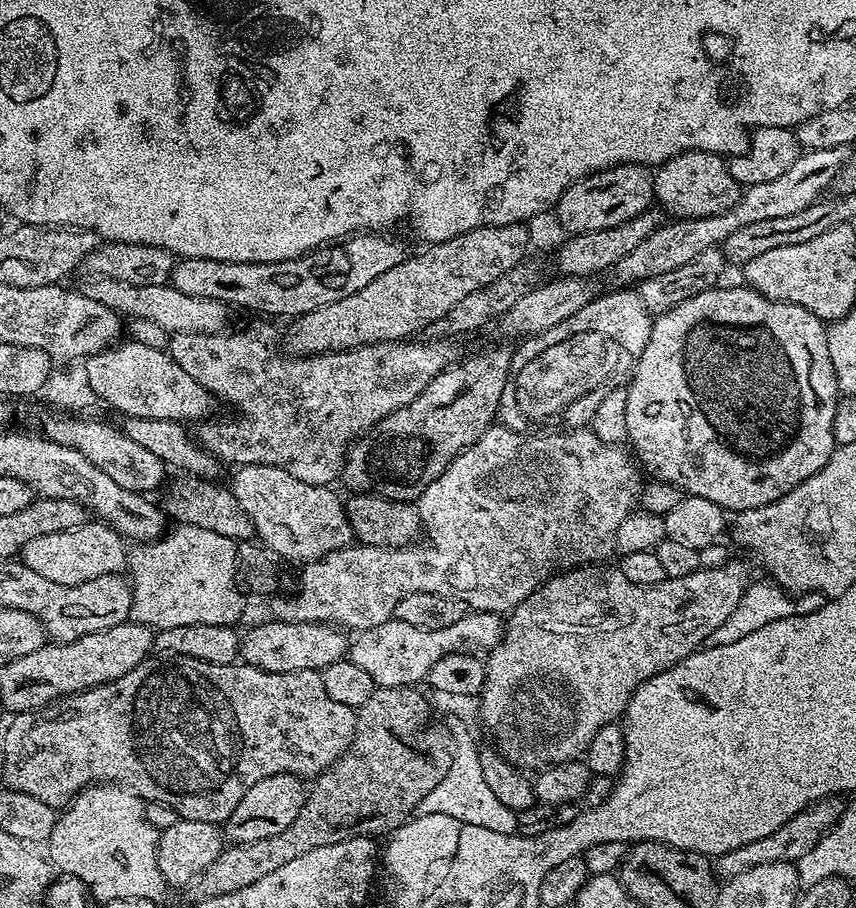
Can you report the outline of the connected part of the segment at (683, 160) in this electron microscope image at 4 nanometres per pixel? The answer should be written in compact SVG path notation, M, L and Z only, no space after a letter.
M683 152L667 160L655 169L652 190L657 205L668 216L681 220L693 220L699 216L722 214L738 202L742 185L730 174L728 160L717 152Z

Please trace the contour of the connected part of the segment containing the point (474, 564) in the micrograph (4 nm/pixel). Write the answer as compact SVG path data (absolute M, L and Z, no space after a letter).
M493 426L488 429L478 443L466 449L464 453L454 460L452 465L418 498L420 518L426 539L415 546L406 548L383 548L382 546L370 546L359 542L353 543L347 548L339 548L330 554L326 554L322 560L313 560L303 565L304 573L300 576L300 589L296 596L288 596L285 600L276 600L272 604L271 615L278 620L286 622L302 622L303 624L323 624L325 622L337 625L345 630L361 632L370 626L382 626L382 622L394 617L394 606L406 598L406 594L442 594L453 596L459 600L465 600L469 609L477 612L511 613L513 608L519 606L526 597L534 594L542 585L551 580L556 573L569 572L571 568L587 566L597 562L607 561L608 555L616 552L616 539L618 538L618 525L622 518L637 507L642 496L642 480L640 484L641 469L634 459L631 451L625 450L619 444L607 444L600 437L584 426L573 427L573 432L540 432L537 436L527 436L524 432L515 432L512 428L500 428Z

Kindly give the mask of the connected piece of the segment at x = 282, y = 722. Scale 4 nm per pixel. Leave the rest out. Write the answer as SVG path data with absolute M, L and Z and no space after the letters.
M152 654L148 659L134 666L130 674L122 674L122 678L114 678L114 682L106 682L97 688L85 692L76 692L72 696L64 696L48 704L45 708L35 708L33 712L18 712L11 717L8 729L4 732L2 750L6 754L6 774L2 777L7 787L16 792L30 794L30 798L38 798L46 802L46 806L60 810L72 803L82 789L101 782L111 782L125 788L131 788L135 796L145 802L153 800L156 804L165 804L170 811L182 820L194 822L210 822L220 826L234 814L234 806L242 802L242 794L254 786L254 782L262 782L262 778L270 778L274 774L288 772L291 776L315 778L331 766L335 760L342 758L354 742L357 709L342 706L342 702L334 702L330 694L326 694L326 686L322 684L320 672L317 670L294 670L293 672L267 672L243 662L218 666L218 662L202 662L202 658L190 658L175 654Z

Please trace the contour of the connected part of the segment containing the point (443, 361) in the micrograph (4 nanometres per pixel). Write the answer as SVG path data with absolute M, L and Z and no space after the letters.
M263 319L253 320L256 320L253 324L227 334L171 333L167 351L178 362L178 366L182 366L186 374L190 374L206 391L211 392L217 401L224 403L225 400L230 407L237 408L244 415L237 420L205 419L197 427L201 428L195 429L195 439L211 456L219 458L225 465L278 466L286 470L286 474L294 474L294 478L314 486L331 485L331 480L335 476L337 479L344 471L344 457L348 455L352 441L394 410L414 402L414 398L424 392L426 385L453 367L457 359L451 339L432 340L423 344L420 338L409 338L367 344L361 348L351 348L348 352L323 352L320 356L288 354L283 360L280 357L278 332L276 336L275 330L268 325L271 323Z

